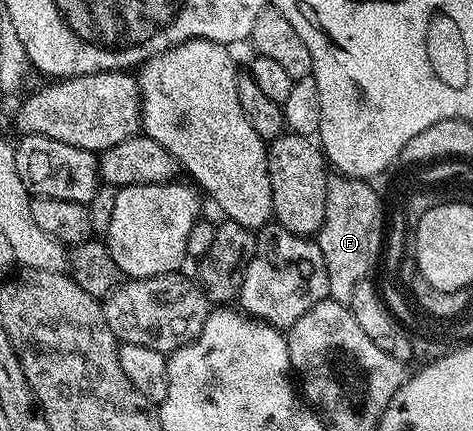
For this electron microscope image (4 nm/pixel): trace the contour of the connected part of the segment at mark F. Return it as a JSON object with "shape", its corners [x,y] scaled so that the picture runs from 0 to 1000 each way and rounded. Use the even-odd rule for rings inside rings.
{"shape":[[[696,411],[689,434],[689,508],[672,543],[672,566],[681,601],[689,610],[689,657],[693,689],[734,710],[748,684],[748,666],[780,640],[786,613],[797,613],[808,587],[814,548],[801,536],[799,478],[791,466],[774,466],[774,490],[757,485],[757,513],[748,517],[748,422],[704,420]],[[791,508],[791,517],[774,517]]]}

